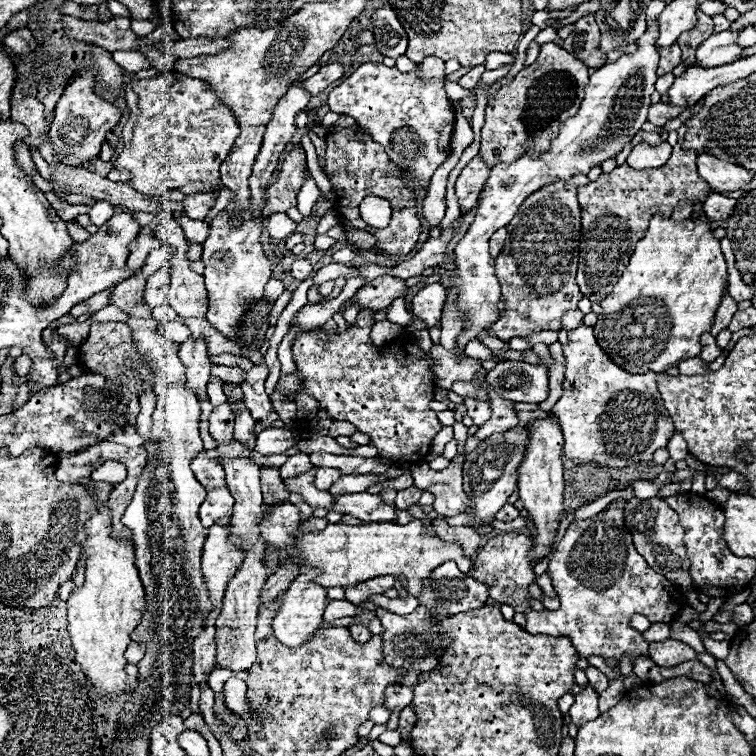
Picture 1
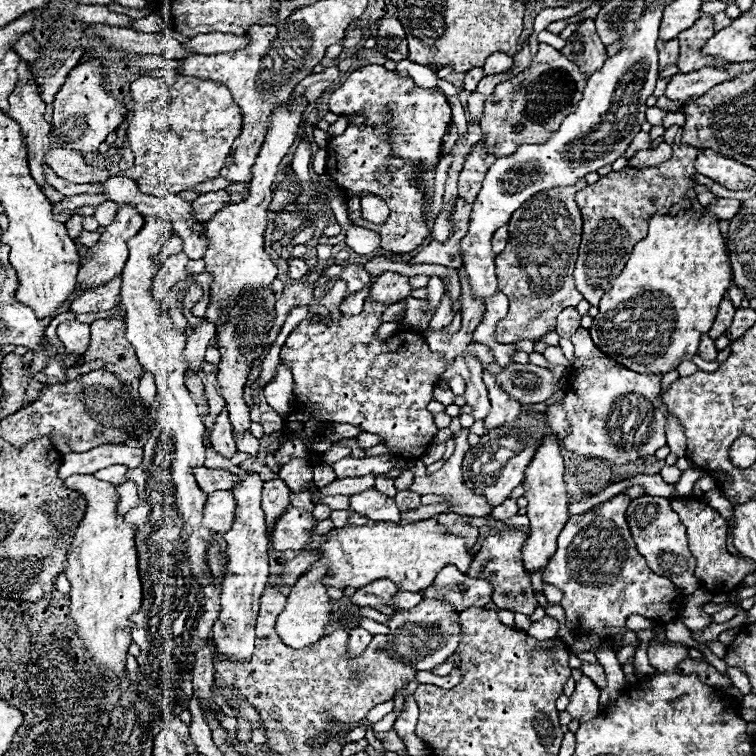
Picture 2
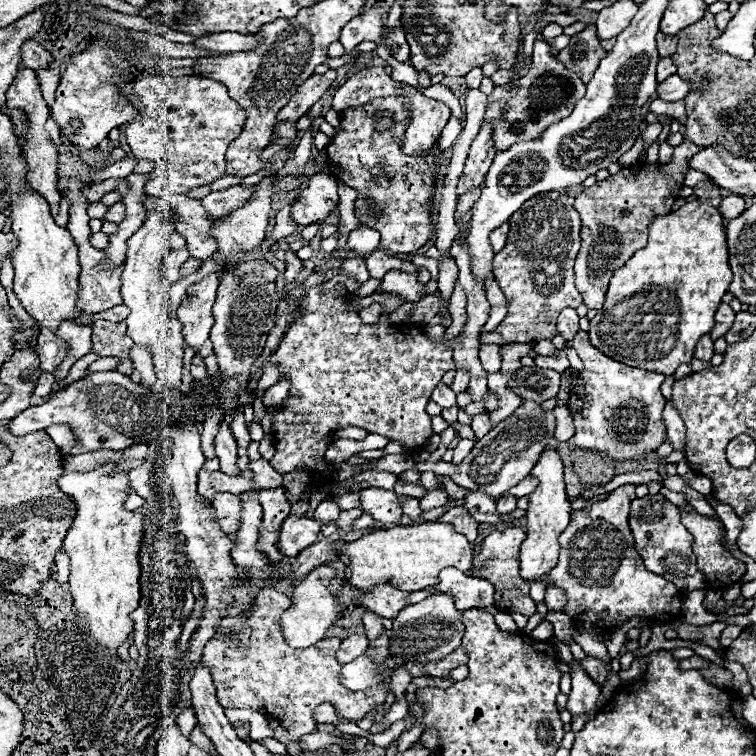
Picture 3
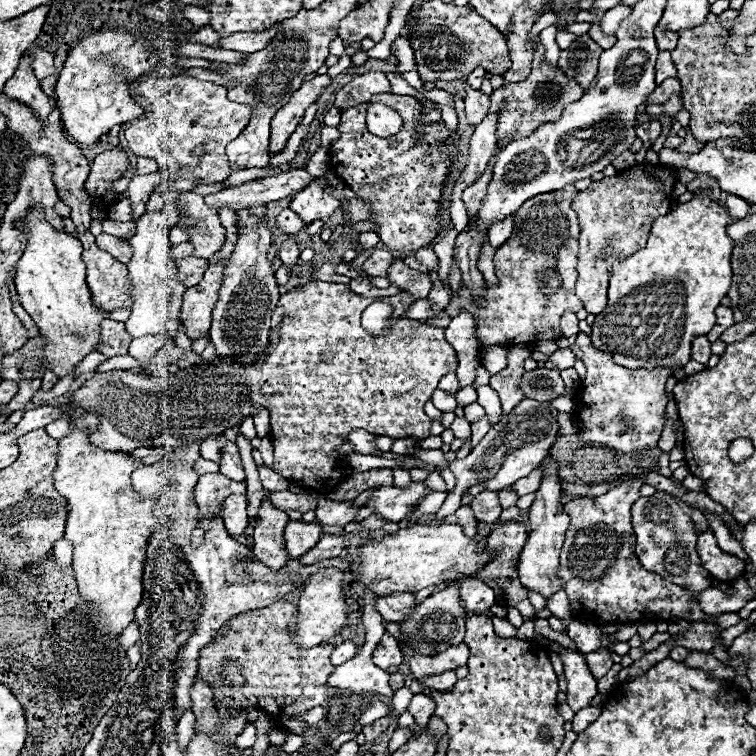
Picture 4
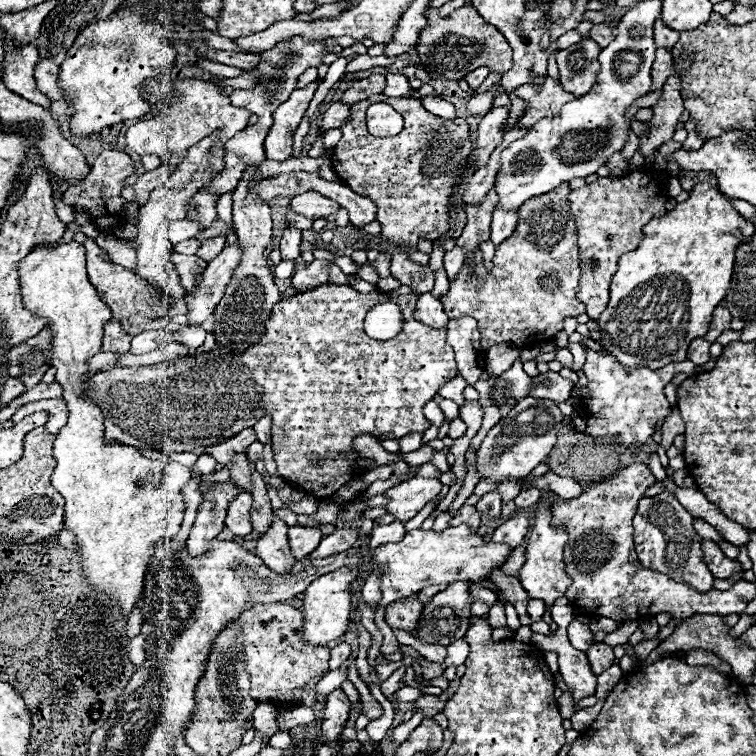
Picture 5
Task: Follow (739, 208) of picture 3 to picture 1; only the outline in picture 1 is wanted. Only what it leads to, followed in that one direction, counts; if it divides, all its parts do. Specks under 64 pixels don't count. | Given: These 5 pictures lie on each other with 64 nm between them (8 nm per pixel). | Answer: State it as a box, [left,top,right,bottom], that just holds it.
[702,192,736,220]

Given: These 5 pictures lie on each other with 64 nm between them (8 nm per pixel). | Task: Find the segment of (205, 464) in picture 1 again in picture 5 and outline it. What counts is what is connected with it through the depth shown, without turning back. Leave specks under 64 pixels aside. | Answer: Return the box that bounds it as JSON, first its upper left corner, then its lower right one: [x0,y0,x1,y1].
[186,482,238,556]

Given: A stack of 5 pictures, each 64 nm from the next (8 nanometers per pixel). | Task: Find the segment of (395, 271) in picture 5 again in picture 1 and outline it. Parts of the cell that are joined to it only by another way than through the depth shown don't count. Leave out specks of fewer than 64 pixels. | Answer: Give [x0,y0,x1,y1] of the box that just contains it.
[354,276,408,310]

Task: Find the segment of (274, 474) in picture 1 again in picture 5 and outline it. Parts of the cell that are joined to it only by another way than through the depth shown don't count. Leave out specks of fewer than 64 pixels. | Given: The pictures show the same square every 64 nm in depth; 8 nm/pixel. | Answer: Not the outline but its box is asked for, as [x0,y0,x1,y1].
[256,516,296,574]

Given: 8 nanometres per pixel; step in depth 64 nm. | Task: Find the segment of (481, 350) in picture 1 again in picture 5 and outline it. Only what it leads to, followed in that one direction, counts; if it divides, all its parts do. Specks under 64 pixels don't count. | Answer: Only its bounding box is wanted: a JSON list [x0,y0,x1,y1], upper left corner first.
[486,343,519,376]

